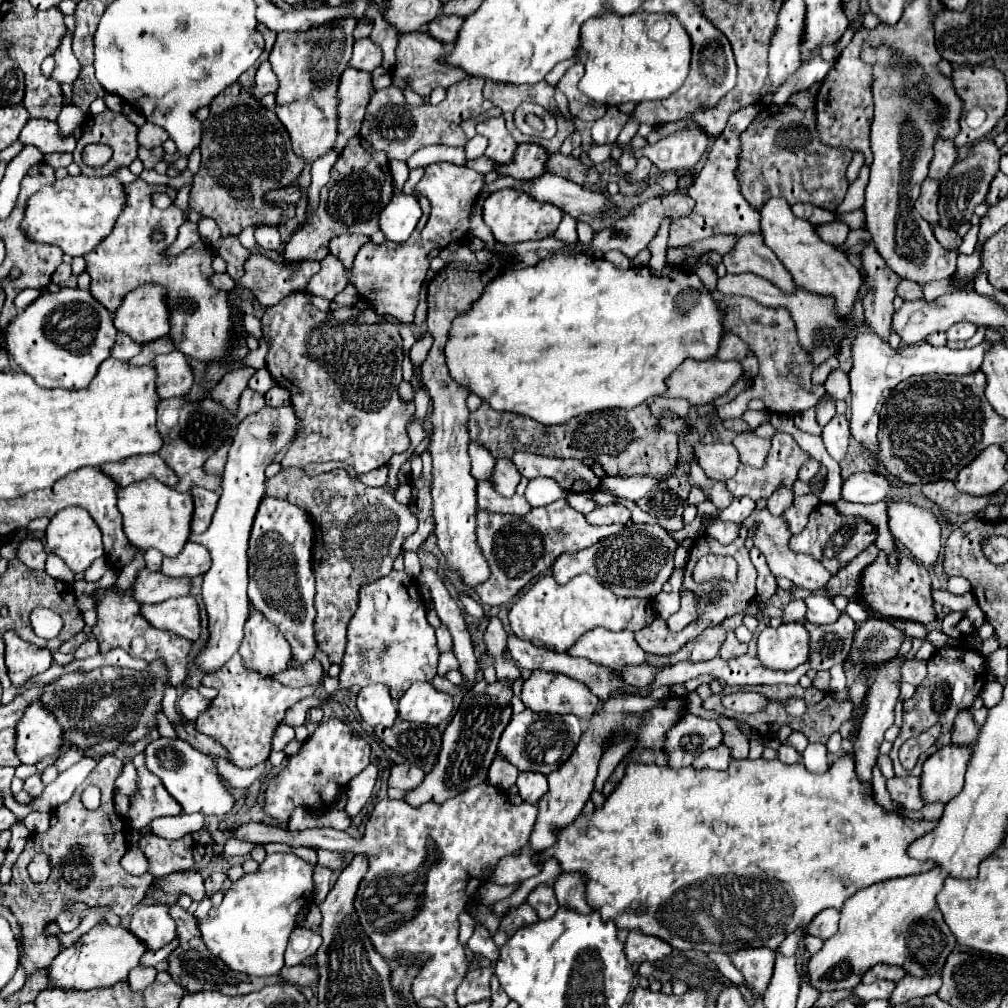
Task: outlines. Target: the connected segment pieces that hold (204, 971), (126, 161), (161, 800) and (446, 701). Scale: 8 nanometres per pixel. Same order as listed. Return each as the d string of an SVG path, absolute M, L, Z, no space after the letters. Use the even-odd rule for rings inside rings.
M179 904L169 906L169 914L173 916L175 924L177 924L177 938L179 938L179 946L169 954L167 964L169 964L169 974L171 978L183 986L187 992L207 992L207 990L219 990L227 996L237 996L237 994L249 994L255 990L261 990L263 986L269 984L277 984L283 982L279 976L267 976L267 978L255 978L255 976L247 976L247 974L237 974L237 972L229 972L229 968L225 968L221 964L221 960L217 960L203 944L201 934L197 932L197 920L195 916L191 916L189 912L185 912Z
M107 108L107 112L91 116L83 124L83 136L77 142L73 158L85 176L109 176L119 166L129 166L137 158L139 144L135 136L137 126L129 122L123 114L115 114ZM87 144L107 144L109 148L115 150L115 156L101 168L91 168L81 158Z
M147 766L137 768L137 792L129 798L127 812L131 828L141 830L159 816L177 814L181 814L181 806L177 804L177 800L173 800L173 796L169 796L161 780L153 772L149 772Z
M429 682L413 684L405 696L399 700L397 714L401 720L421 722L429 726L439 726L449 720L453 712L453 698L435 690Z

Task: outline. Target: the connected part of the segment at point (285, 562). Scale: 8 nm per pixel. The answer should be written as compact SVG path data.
M267 494L261 498L261 506L257 510L251 538L249 538L249 600L253 608L261 608L273 624L279 626L287 642L291 644L293 656L299 662L307 662L315 656L315 578L311 566L311 548L313 548L313 526L309 516L277 498L269 498Z

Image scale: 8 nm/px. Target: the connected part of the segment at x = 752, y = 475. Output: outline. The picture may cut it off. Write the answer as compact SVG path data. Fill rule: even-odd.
M777 432L773 436L773 446L771 446L771 452L769 452L769 460L765 464L765 468L749 468L745 464L739 466L737 474L727 482L727 488L729 492L733 492L733 496L749 496L753 500L759 500L759 498L769 498L777 488L779 484L787 484L787 486L793 486L793 482L797 480L797 472L799 468L803 466L803 462L809 460L809 454L803 452L797 442L793 440L791 434L783 434L783 432Z

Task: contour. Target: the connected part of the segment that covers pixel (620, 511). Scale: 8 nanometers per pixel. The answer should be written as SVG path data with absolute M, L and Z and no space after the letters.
M599 506L587 514L587 522L593 526L603 524L627 524L631 512L625 506Z

